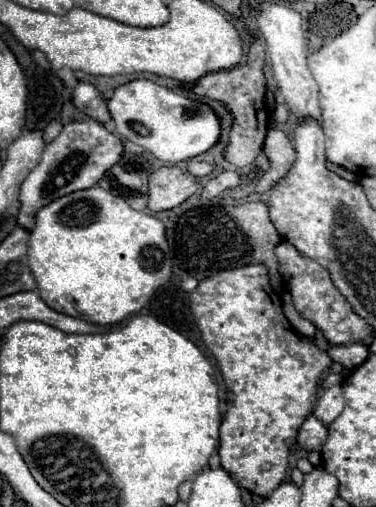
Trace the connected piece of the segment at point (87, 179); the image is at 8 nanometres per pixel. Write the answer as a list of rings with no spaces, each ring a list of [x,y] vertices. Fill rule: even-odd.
[[[87,118],[81,122],[69,122],[63,126],[61,134],[45,146],[45,152],[41,156],[41,162],[31,170],[31,174],[23,180],[21,190],[19,190],[19,214],[17,214],[17,224],[25,228],[27,232],[33,232],[35,222],[33,216],[39,208],[51,204],[53,200],[95,186],[101,176],[119,162],[123,152],[121,138],[107,132],[103,124]]]

